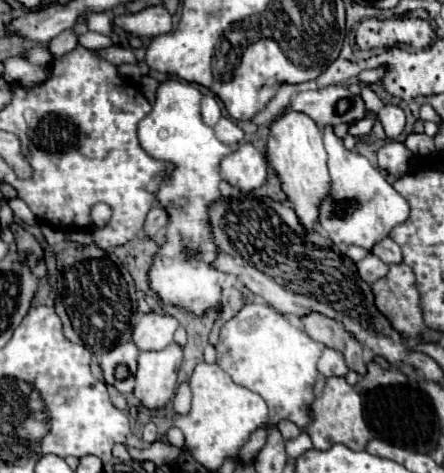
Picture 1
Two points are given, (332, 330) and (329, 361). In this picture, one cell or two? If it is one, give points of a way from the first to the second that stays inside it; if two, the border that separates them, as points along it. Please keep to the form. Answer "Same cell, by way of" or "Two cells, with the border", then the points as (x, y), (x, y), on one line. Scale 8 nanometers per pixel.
Two cells, with the border (322, 346), (330, 347), (342, 353), (348, 367)

